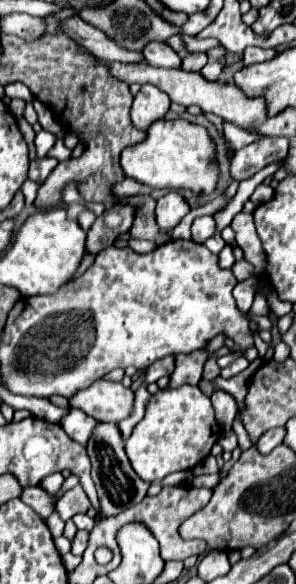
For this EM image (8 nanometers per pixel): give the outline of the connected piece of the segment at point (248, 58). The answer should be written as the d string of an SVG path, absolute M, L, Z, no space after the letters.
M248 47L242 55L244 65L254 65L254 63L262 63L273 59L276 56L274 49L264 49L264 47Z

